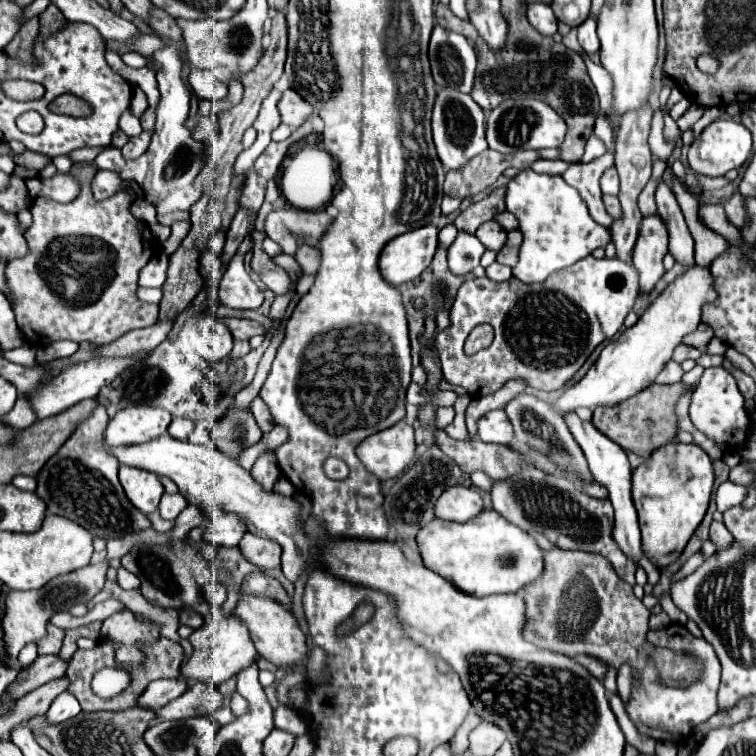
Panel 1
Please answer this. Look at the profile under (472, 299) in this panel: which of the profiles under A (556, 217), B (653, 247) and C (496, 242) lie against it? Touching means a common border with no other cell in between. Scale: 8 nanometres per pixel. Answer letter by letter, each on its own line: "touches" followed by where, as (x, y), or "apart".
A: touches (551, 273)
B: touches (637, 276)
C: apart

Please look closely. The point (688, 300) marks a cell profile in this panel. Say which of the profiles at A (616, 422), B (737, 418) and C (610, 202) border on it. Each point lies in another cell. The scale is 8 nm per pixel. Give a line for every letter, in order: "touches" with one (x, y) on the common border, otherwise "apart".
A: touches (624, 400)
B: apart
C: apart

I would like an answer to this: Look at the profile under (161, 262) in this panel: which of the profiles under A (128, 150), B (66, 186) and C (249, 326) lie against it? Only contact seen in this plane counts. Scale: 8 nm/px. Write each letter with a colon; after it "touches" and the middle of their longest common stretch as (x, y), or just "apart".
A: apart
B: apart
C: apart

